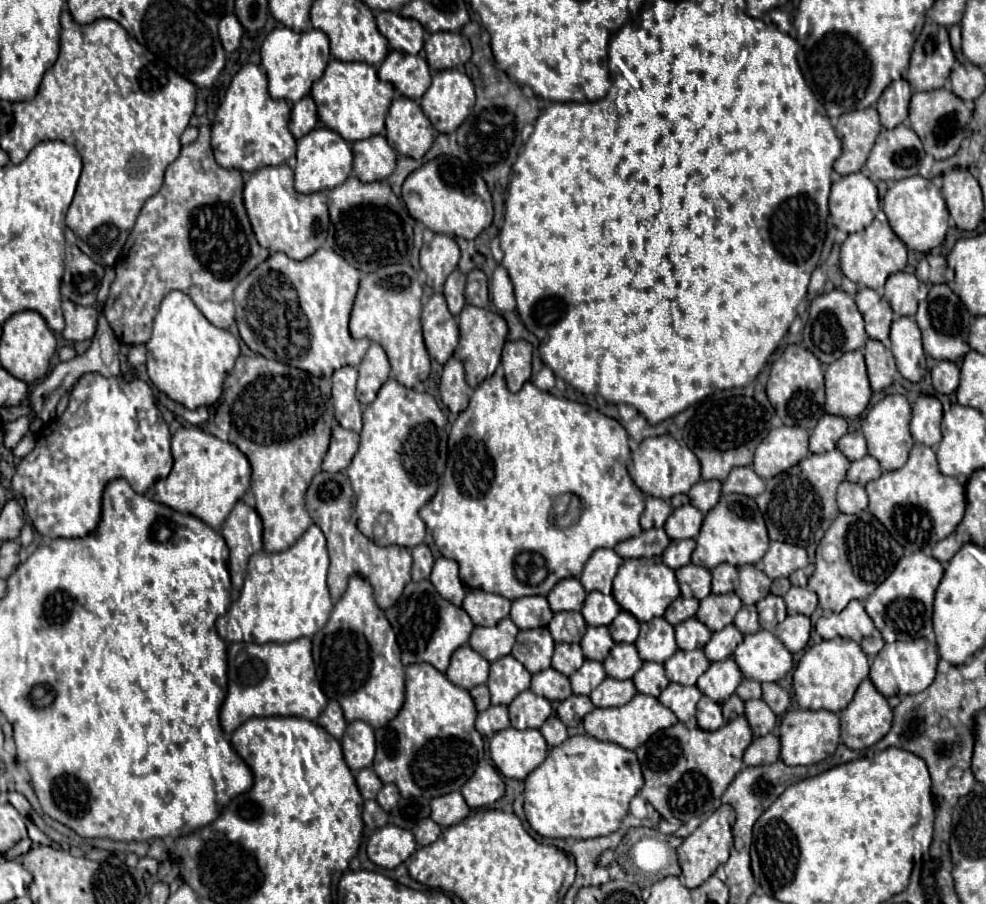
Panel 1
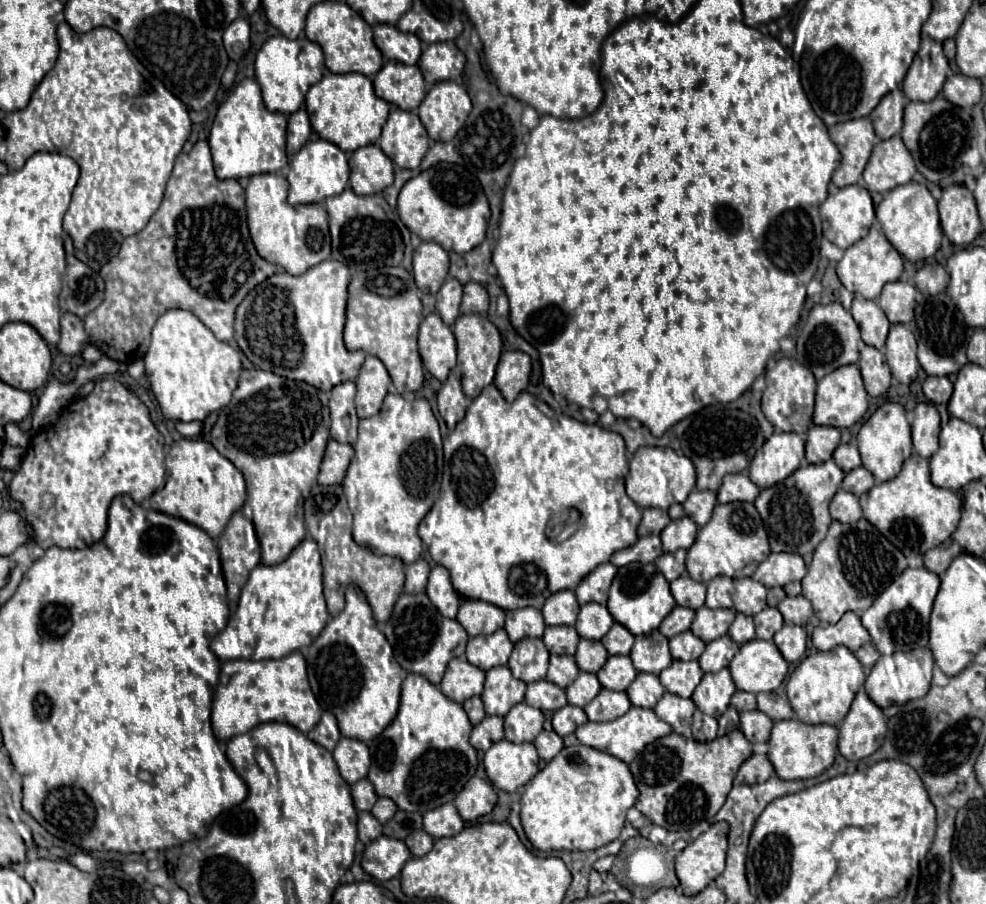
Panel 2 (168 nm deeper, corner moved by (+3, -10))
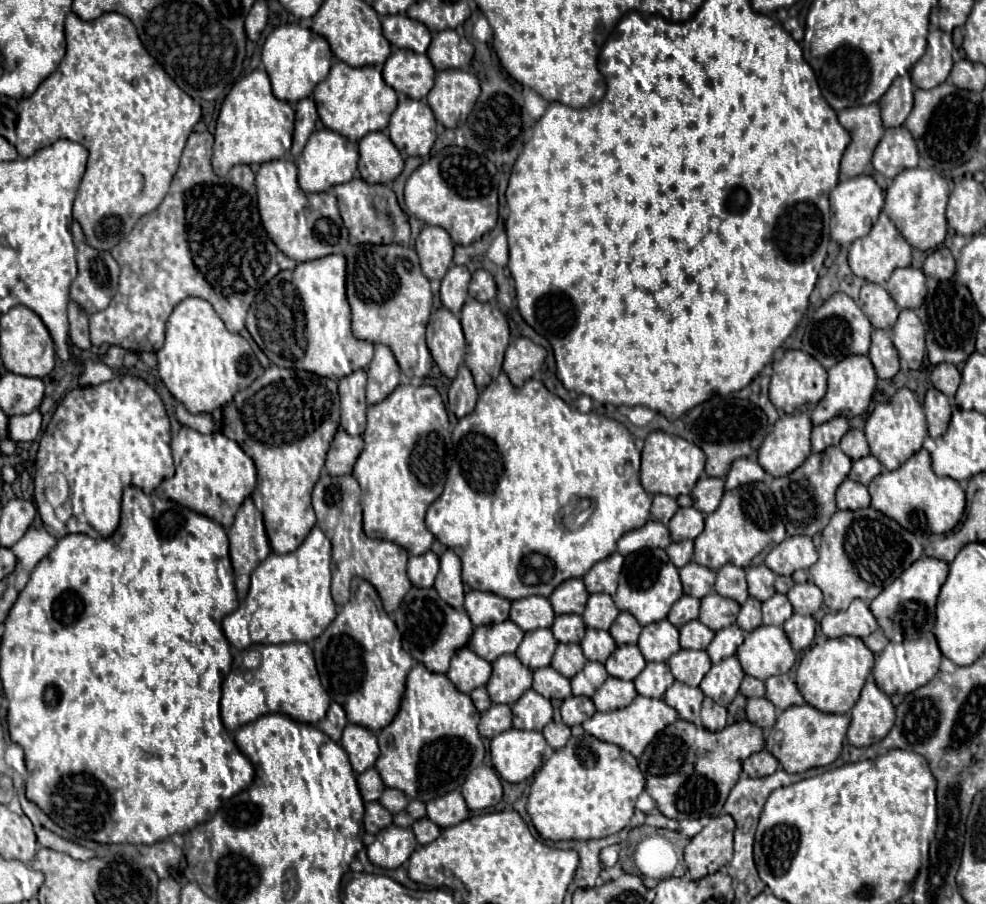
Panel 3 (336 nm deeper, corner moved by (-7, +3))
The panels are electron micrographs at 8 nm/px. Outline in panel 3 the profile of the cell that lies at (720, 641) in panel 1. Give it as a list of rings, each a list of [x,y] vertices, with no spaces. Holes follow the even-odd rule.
[[[731,624],[731,626],[715,632],[713,642],[707,646],[707,654],[709,654],[711,662],[721,662],[723,658],[733,656],[741,642],[743,642],[743,630],[737,624]]]

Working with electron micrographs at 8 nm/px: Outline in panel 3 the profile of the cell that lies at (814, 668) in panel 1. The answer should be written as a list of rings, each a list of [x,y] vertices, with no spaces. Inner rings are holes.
[[[841,636],[829,638],[823,644],[811,646],[797,668],[797,688],[803,694],[805,702],[821,712],[831,714],[849,714],[855,702],[859,700],[859,692],[871,672],[873,652],[863,644],[861,638]]]

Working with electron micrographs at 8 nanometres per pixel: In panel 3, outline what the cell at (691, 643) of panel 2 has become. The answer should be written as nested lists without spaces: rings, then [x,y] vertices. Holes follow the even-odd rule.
[[[693,620],[693,622],[687,622],[685,626],[681,626],[679,634],[681,634],[681,638],[679,638],[681,648],[691,648],[691,650],[705,650],[715,636],[715,632],[709,630],[707,626],[703,626],[699,620]]]

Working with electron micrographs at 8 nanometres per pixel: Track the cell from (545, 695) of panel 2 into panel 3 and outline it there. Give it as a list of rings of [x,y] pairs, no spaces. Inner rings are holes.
[[[551,666],[535,670],[533,690],[549,700],[565,700],[571,696],[569,680],[563,674],[559,674],[557,670],[553,670]]]

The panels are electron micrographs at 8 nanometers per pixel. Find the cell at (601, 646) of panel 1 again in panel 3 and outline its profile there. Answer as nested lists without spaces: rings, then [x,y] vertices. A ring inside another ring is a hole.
[[[587,628],[587,634],[585,634],[583,642],[581,642],[581,648],[583,648],[583,654],[585,654],[587,660],[605,662],[609,658],[611,650],[615,650],[615,640],[605,630]]]

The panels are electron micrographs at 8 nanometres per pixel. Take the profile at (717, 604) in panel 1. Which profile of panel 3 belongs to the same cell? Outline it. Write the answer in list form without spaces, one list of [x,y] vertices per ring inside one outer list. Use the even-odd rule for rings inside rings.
[[[715,592],[707,594],[701,600],[701,612],[699,612],[699,622],[703,622],[707,628],[713,632],[735,624],[735,618],[739,614],[739,604],[731,598],[723,598]]]

